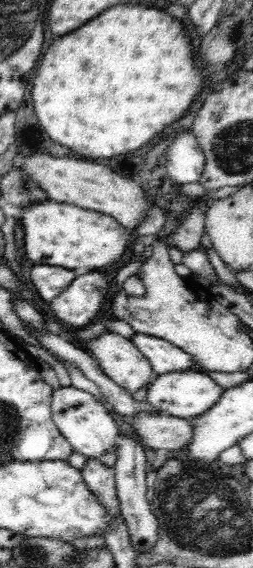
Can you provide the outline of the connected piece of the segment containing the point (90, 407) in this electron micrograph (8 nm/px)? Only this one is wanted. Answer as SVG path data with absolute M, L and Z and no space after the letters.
M73 385L53 388L50 407L57 428L71 444L72 449L77 450L83 457L100 459L106 450L117 446L117 425L109 415L109 408L105 404L97 403L89 392L77 389Z

